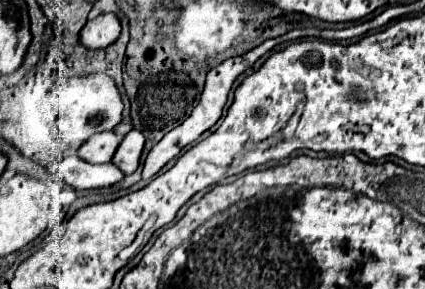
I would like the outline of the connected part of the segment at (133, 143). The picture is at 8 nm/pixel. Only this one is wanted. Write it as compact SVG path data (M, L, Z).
M131 130L123 142L119 144L115 156L113 156L113 164L123 172L123 174L133 174L139 166L139 158L141 158L141 152L143 152L143 144L145 144L145 138L139 130Z

